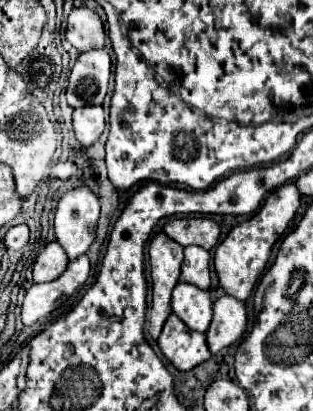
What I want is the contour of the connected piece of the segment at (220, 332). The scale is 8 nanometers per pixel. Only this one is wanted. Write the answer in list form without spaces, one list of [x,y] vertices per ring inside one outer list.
[[[222,295],[214,303],[214,317],[206,331],[206,345],[210,353],[218,353],[224,347],[236,343],[246,331],[246,307],[234,297]]]

